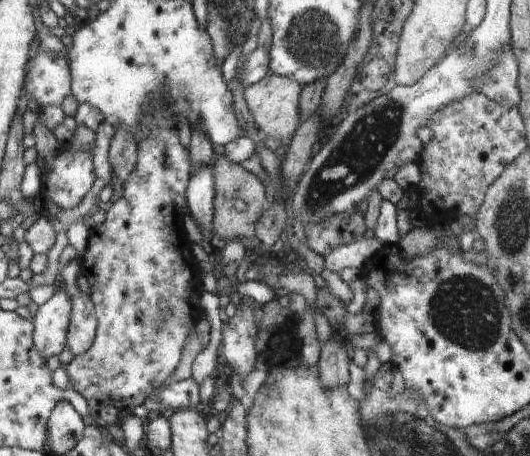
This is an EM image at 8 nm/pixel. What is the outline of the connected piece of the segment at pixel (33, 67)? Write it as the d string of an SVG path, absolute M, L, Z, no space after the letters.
M38 47L27 72L25 90L29 101L36 101L40 110L46 104L59 107L69 91L73 91L69 89L69 85L73 85L73 78L69 77L69 66L62 53Z

